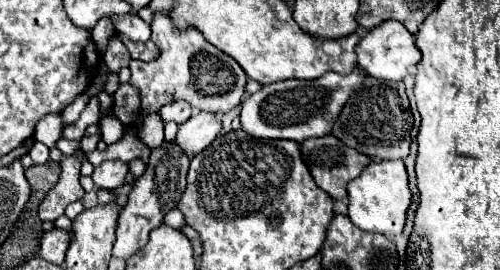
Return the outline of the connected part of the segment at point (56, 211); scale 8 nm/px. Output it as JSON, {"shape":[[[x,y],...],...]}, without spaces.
{"shape":[[[63,156],[59,182],[47,192],[47,196],[39,204],[41,222],[53,222],[55,218],[63,216],[65,208],[71,202],[83,198],[85,190],[81,190],[81,184],[79,184],[79,176],[81,176],[79,168],[81,168],[81,164],[73,156]]]}

